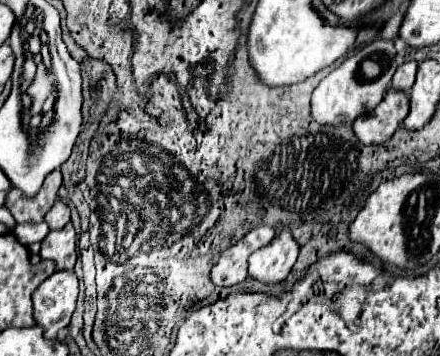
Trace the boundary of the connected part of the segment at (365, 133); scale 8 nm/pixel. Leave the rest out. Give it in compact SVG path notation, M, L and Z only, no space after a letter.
M388 90L384 100L368 116L356 118L354 134L366 146L388 142L408 116L408 108L408 96L404 92Z

